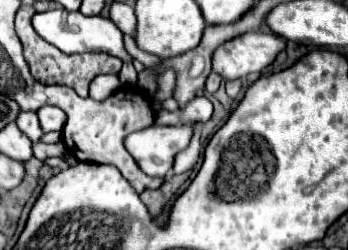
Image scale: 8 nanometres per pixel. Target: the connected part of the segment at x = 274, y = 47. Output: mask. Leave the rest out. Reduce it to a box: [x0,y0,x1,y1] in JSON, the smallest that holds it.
[212,31,284,79]

